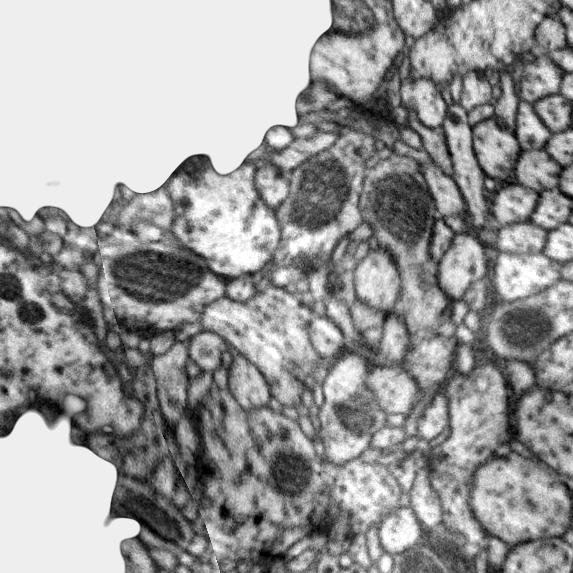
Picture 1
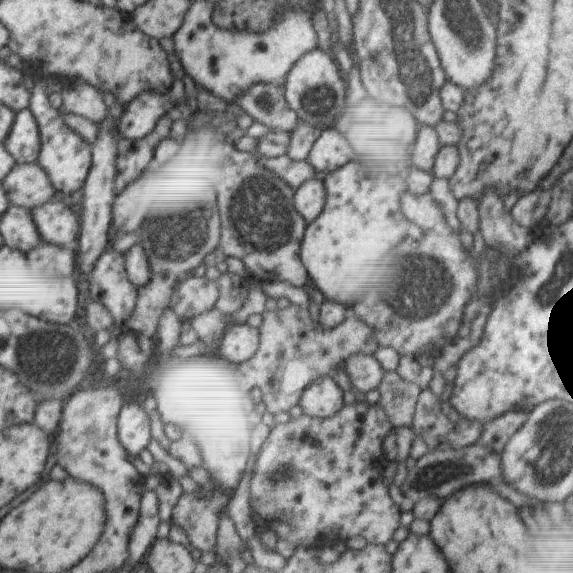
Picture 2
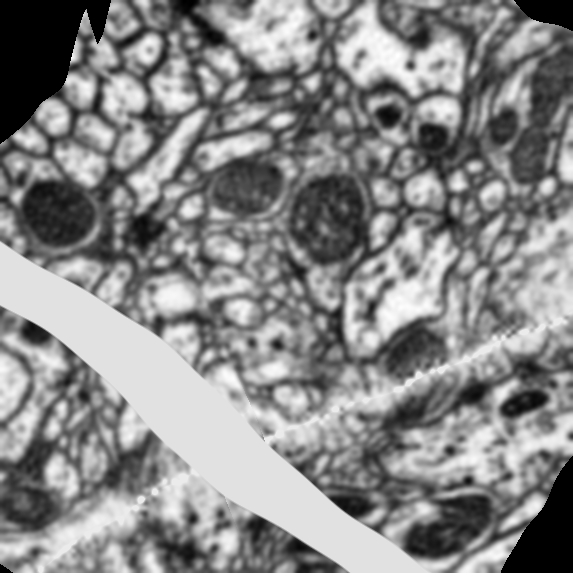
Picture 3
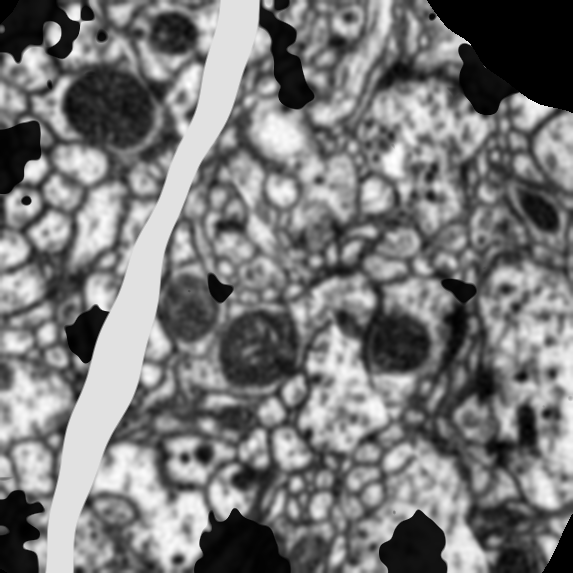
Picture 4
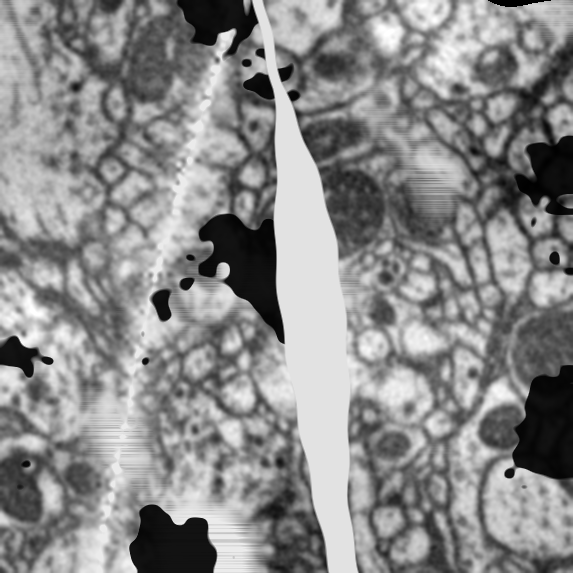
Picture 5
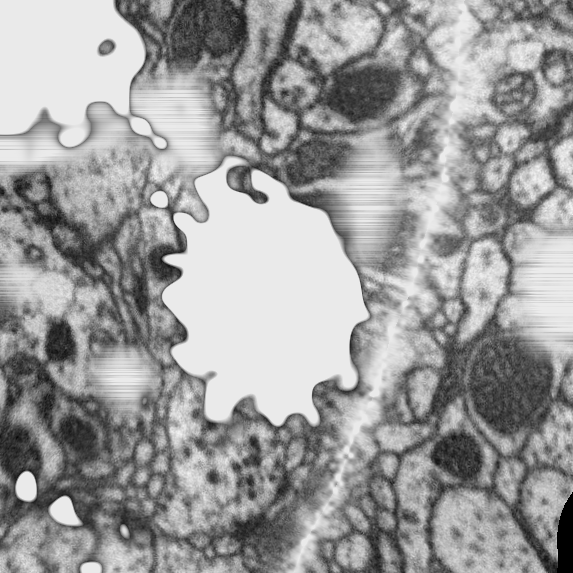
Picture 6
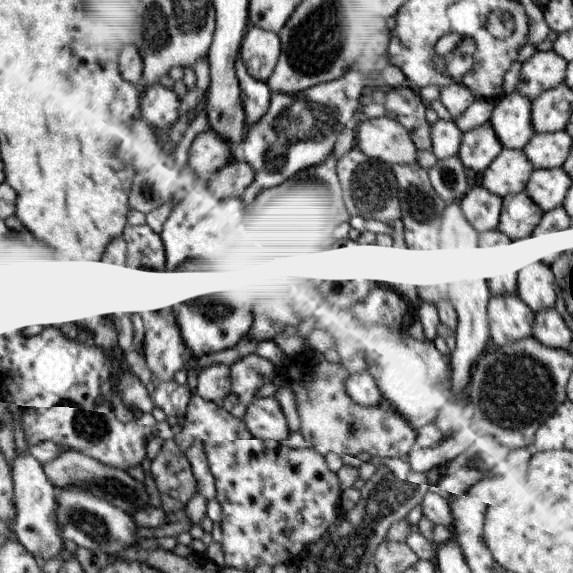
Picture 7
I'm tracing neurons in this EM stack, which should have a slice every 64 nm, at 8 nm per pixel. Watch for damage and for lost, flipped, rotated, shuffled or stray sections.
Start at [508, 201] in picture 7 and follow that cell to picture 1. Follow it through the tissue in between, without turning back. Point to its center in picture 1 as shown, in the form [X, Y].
[554, 208]

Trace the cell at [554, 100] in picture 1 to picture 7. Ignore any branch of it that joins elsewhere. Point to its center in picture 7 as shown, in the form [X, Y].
[552, 111]

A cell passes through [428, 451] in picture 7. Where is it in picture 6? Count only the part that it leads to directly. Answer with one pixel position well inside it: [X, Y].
[393, 438]

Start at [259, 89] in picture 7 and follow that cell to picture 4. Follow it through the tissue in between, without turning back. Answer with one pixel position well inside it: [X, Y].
[254, 451]

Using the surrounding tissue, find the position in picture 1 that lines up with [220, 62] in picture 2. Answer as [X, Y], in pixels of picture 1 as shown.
[367, 59]

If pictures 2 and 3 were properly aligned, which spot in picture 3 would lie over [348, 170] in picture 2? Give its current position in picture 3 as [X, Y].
[427, 214]

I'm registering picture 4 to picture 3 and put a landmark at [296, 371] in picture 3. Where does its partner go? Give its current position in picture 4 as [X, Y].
[353, 217]

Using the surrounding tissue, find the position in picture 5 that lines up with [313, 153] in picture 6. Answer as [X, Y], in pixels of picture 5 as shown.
[319, 131]

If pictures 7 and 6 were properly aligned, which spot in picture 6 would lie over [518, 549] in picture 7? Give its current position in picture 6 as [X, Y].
[463, 554]

